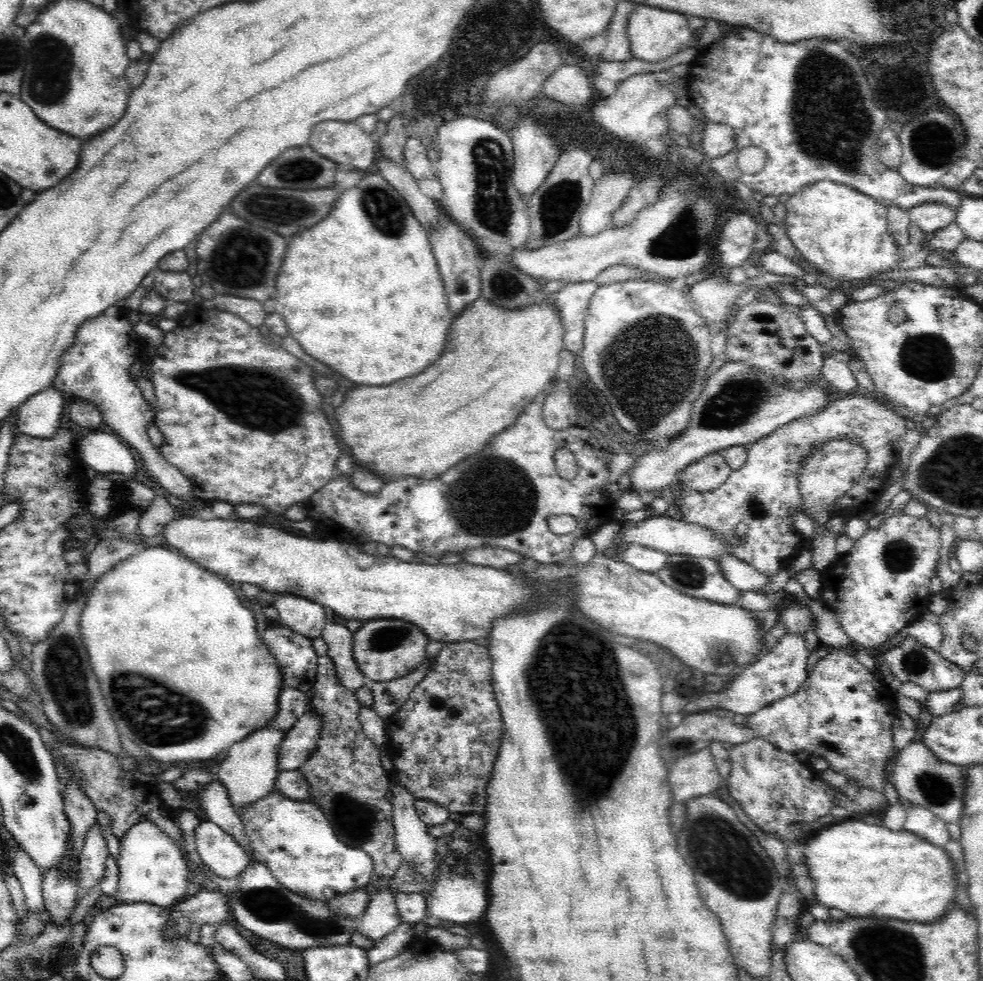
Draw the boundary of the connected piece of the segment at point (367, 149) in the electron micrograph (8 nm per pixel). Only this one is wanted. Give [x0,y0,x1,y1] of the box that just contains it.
[309,121,378,173]

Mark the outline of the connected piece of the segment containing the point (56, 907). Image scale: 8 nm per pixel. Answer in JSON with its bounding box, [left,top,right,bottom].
[43,869,77,924]

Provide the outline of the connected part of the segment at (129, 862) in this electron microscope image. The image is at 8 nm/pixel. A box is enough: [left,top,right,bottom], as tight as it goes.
[96,820,189,908]

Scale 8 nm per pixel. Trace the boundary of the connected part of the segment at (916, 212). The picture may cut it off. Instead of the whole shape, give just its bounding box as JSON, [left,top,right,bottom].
[908,202,957,233]

